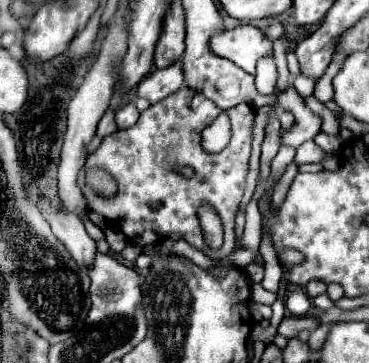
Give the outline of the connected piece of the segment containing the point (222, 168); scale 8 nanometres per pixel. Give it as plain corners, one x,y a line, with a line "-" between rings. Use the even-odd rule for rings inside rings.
183,87
175,95
151,105
145,109
135,123
125,131
115,131
113,135
103,137
103,143
97,151
93,151
79,177
83,179
83,195
89,203
91,211
101,213
105,219
119,223
123,233
131,245
139,245
141,249
161,243
169,235
177,233
189,245
193,245
193,217
197,217
197,207
201,203
213,205
225,227
225,243
219,251
211,251
207,247
195,247
205,253
213,261
221,261
233,253
233,227
235,215
239,211
239,203
245,191
245,179
249,173
249,155
253,141
253,119
255,109
249,103
239,103
231,107
227,113
231,117
233,137
225,151
221,153
205,153
199,151
201,131
221,113
221,109
211,103
211,99
203,97
199,91
-
191,165
195,169
193,179
183,179
175,167
-
89,169
105,169
117,183
119,191
113,197
99,195
85,183
85,173

